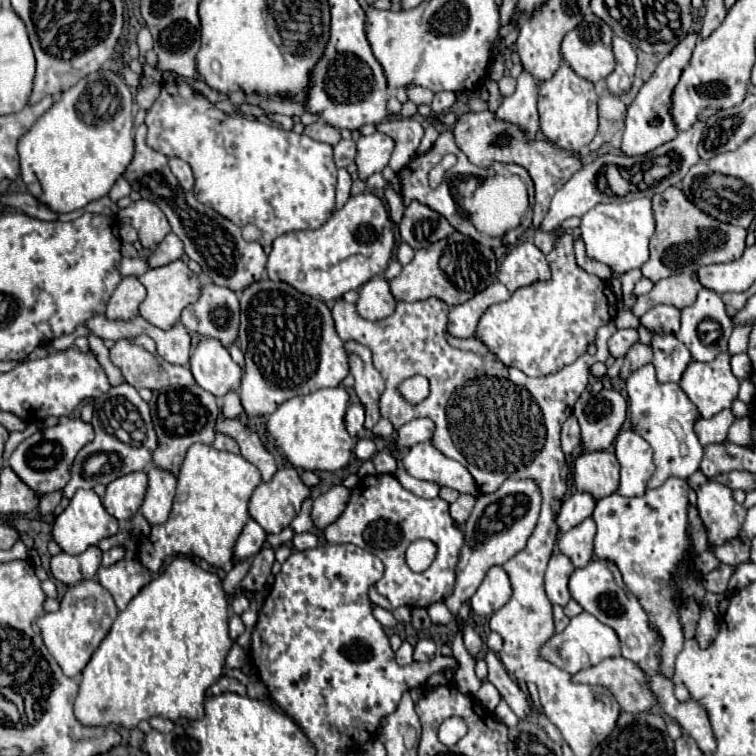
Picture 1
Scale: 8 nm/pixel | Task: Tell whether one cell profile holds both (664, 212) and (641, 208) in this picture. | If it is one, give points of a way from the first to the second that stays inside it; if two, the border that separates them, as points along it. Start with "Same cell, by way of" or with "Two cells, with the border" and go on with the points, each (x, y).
Two cells, with the border (641, 269), (641, 266), (650, 258), (649, 244), (656, 228), (651, 196)

